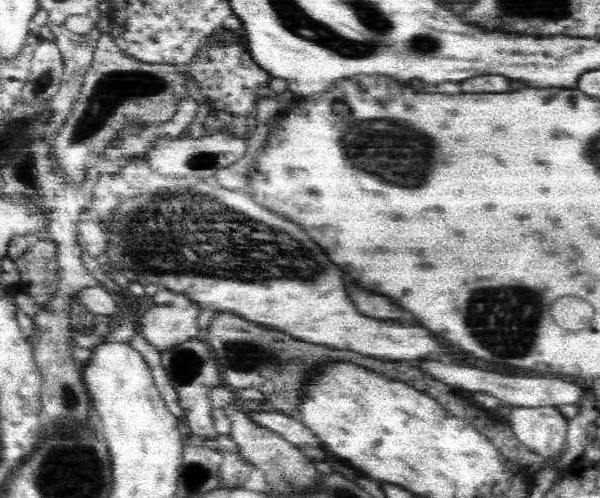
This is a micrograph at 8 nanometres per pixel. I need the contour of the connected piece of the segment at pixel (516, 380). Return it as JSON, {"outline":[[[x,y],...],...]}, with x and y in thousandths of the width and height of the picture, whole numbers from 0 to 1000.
{"outline":[[[707,725],[703,737],[720,749],[727,761],[767,777],[777,785],[803,785],[822,797],[830,797],[838,811],[860,817],[910,817],[932,813],[953,813],[970,801],[970,781],[957,769],[943,769],[923,757],[847,757],[820,745],[807,745],[797,737],[773,737],[773,733],[743,733],[733,725]]]}

